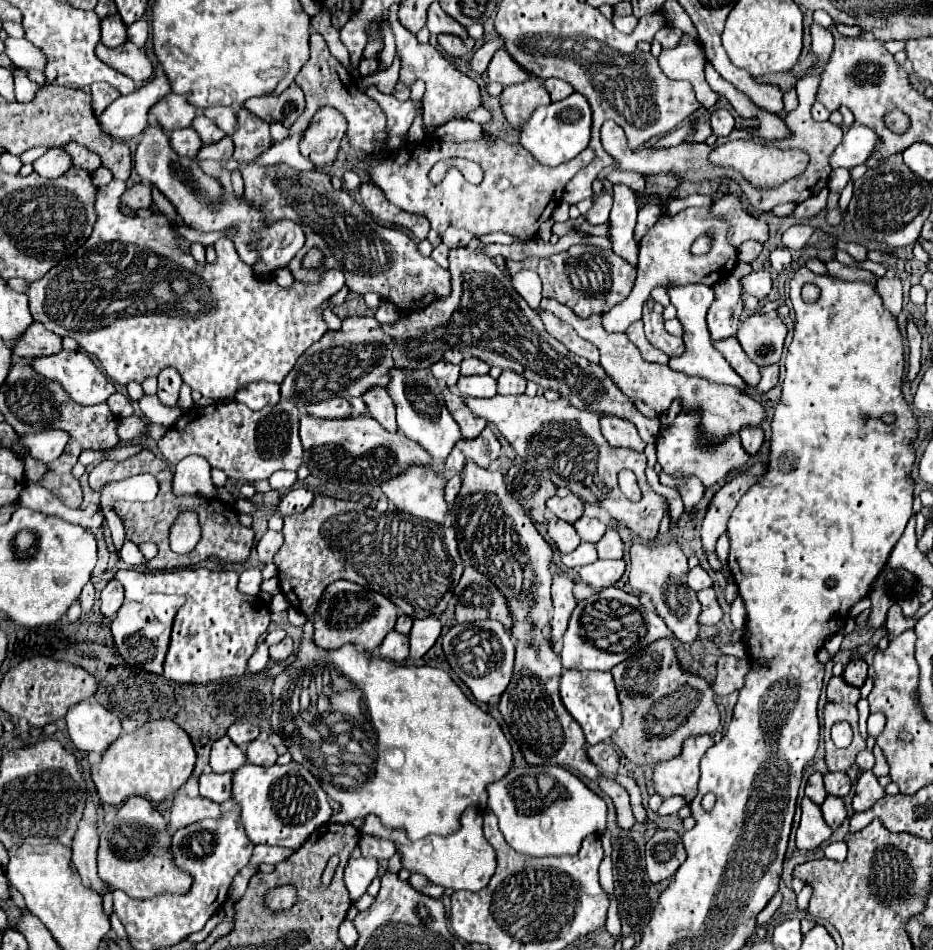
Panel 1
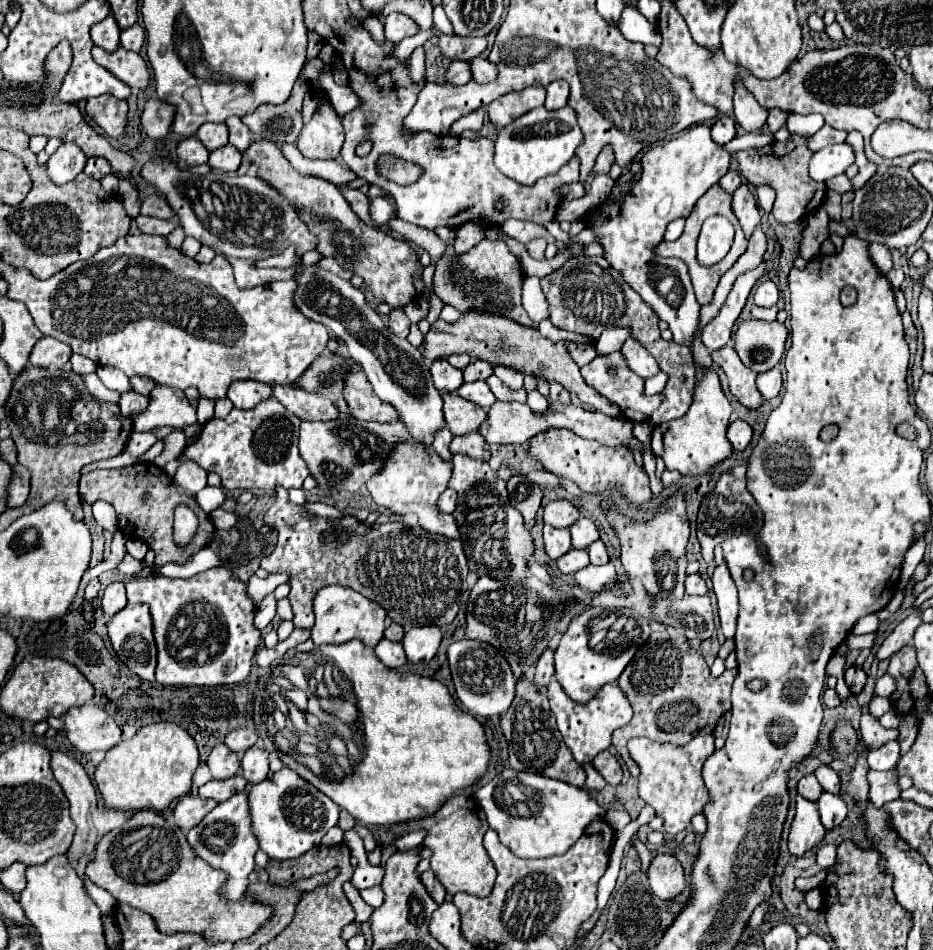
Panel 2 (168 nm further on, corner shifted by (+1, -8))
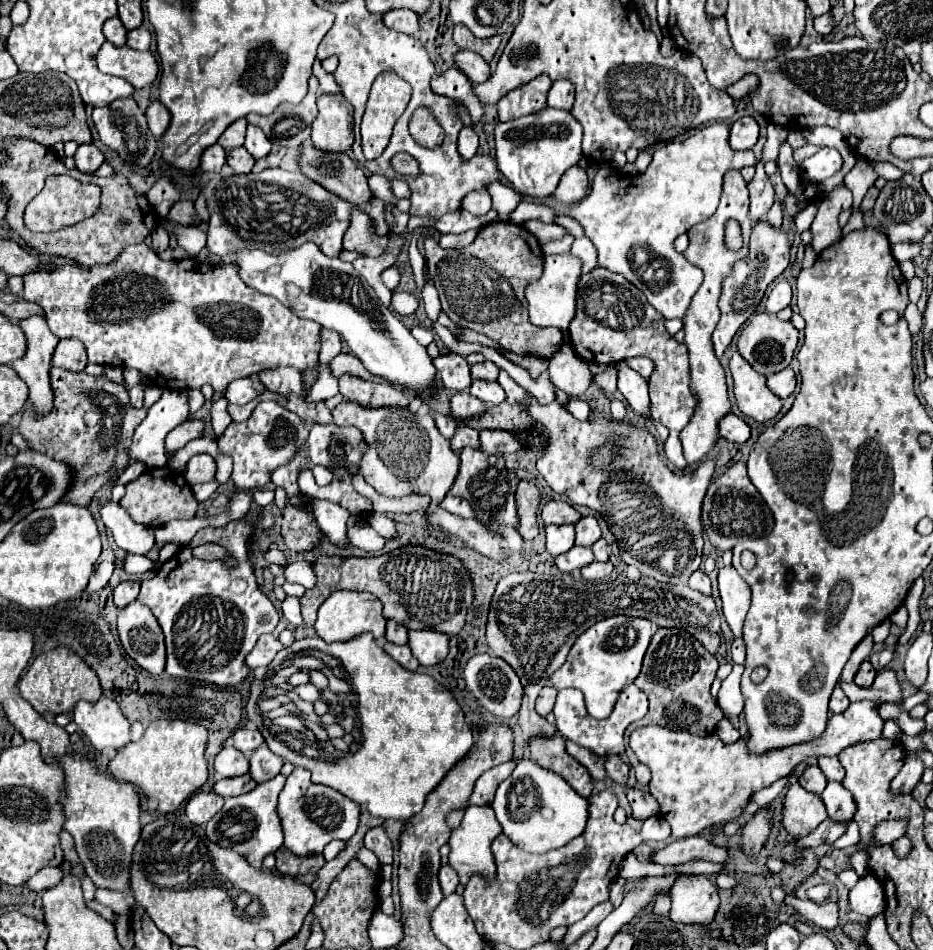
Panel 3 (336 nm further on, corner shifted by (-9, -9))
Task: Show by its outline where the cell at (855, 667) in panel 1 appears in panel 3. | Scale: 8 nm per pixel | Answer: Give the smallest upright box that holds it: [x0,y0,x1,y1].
[855,660,877,688]

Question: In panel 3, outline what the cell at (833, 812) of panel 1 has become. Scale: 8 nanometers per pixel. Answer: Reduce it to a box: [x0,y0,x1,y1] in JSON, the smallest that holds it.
[821,782,857,822]

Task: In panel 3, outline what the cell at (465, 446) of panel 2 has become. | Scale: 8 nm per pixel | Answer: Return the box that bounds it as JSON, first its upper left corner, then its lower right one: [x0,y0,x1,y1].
[451,426,481,454]

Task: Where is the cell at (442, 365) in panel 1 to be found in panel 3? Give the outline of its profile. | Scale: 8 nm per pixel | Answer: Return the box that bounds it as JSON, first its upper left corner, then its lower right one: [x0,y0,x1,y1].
[433,354,471,394]

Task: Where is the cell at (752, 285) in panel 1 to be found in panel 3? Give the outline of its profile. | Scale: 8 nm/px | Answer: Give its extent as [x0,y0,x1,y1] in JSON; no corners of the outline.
[765,280,791,314]

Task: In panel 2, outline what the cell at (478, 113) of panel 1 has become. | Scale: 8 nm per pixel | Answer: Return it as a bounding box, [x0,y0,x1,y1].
[320,64,361,117]

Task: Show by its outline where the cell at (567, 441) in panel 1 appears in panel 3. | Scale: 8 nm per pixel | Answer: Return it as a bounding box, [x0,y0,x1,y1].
[549,344,591,394]

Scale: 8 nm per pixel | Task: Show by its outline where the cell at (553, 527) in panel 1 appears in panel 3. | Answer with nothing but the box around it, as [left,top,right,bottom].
[545,526,575,558]

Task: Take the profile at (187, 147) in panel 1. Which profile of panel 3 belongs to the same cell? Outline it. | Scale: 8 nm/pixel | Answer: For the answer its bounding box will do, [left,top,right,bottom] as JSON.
[201,144,225,172]

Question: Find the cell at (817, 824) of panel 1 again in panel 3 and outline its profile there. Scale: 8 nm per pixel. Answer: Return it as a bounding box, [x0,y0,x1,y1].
[785,782,827,838]

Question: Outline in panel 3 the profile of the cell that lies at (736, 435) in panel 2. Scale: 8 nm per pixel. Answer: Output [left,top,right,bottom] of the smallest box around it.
[719,414,751,444]

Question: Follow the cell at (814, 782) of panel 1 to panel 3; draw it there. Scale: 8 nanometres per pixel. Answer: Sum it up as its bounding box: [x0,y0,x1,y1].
[799,766,827,794]

